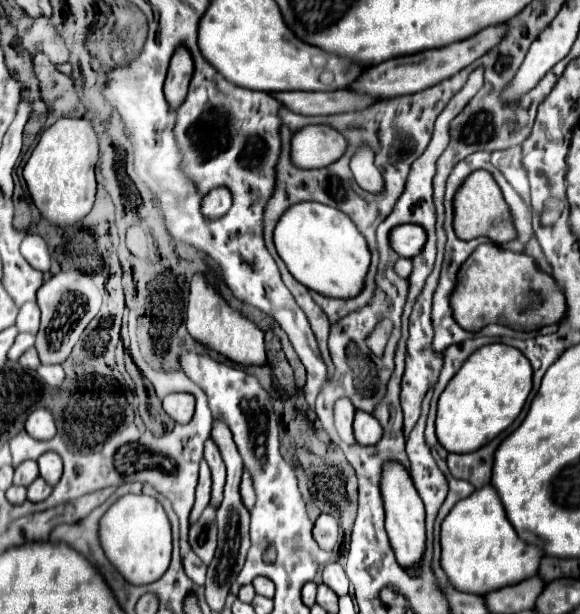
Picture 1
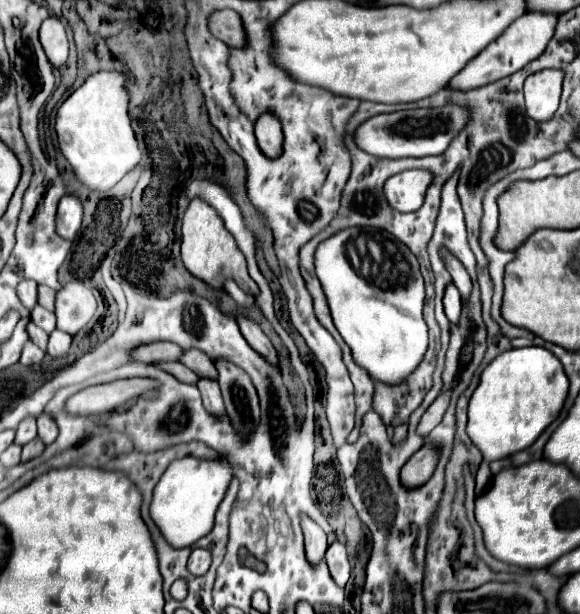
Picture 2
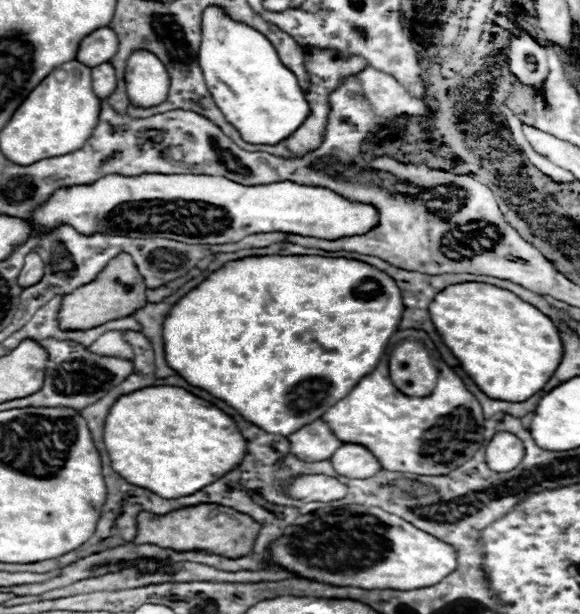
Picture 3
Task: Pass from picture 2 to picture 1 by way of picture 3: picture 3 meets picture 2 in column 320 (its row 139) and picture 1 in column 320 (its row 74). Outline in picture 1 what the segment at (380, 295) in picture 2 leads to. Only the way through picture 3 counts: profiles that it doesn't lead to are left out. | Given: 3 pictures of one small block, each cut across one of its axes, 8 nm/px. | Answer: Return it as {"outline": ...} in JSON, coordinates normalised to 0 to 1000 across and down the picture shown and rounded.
{"outline":[[[517,329],[493,342],[472,375],[472,397],[497,443],[528,469],[572,485],[610,485],[628,472],[638,407],[614,365],[583,339]]]}

